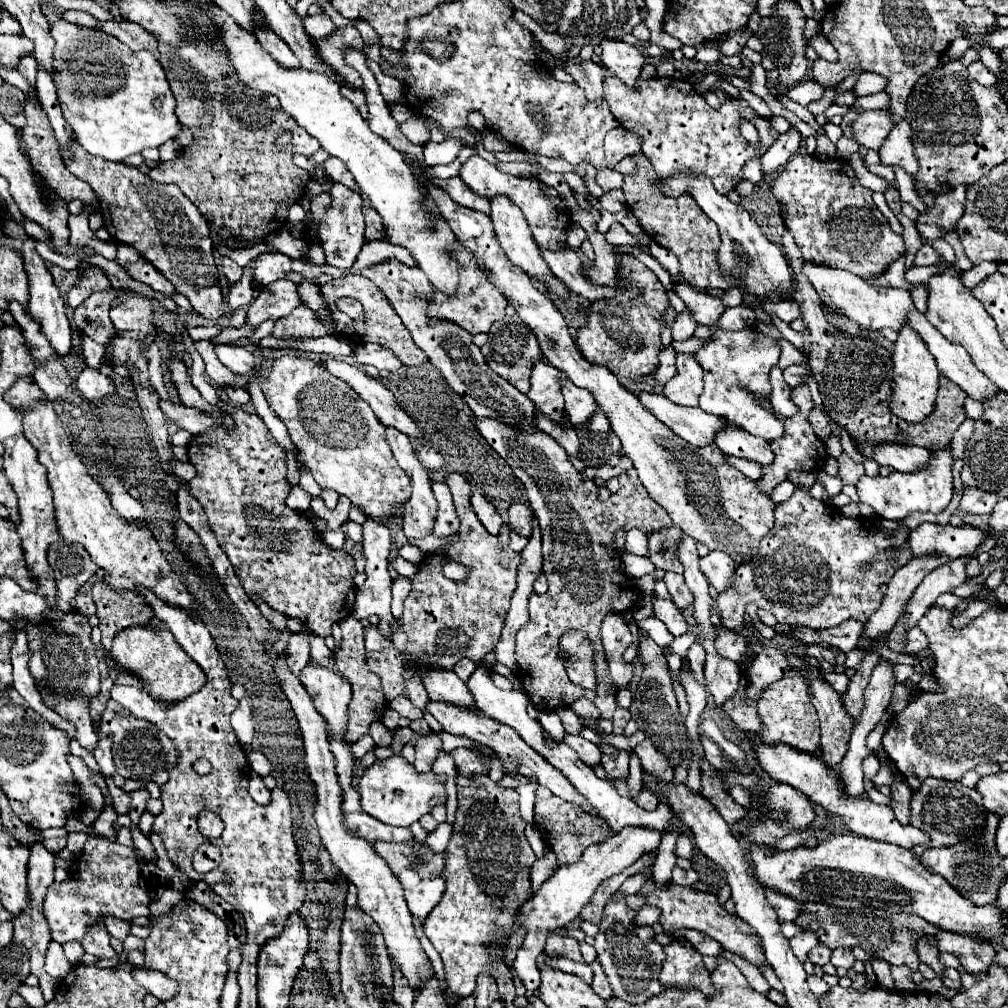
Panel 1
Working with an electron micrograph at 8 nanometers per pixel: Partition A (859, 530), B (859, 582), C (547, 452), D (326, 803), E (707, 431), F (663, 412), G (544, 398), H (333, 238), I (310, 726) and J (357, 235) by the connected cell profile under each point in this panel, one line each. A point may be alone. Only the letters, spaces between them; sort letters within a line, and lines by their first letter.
A B
C
D I
E F
G
H J

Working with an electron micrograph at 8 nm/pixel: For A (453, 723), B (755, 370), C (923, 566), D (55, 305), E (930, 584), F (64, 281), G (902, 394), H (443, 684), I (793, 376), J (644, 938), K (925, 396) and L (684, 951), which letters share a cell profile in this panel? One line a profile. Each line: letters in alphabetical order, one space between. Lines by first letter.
A
B
C
D
E
F
G K
H
I
J
L

